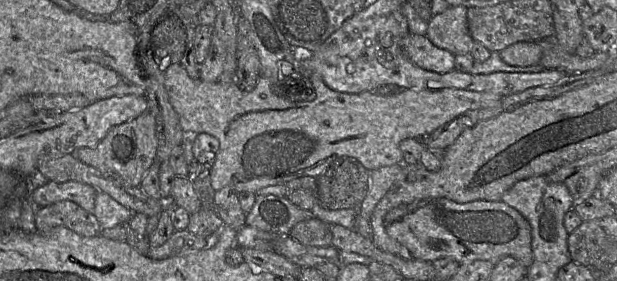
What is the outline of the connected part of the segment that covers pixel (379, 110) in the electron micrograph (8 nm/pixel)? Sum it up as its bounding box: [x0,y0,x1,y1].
[164,58,503,193]

